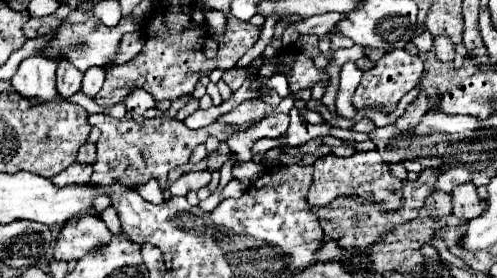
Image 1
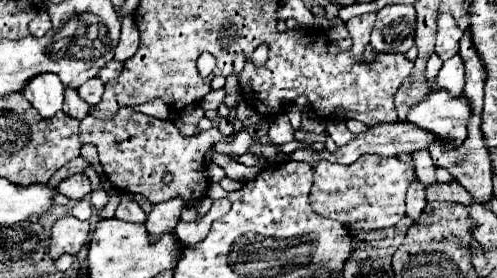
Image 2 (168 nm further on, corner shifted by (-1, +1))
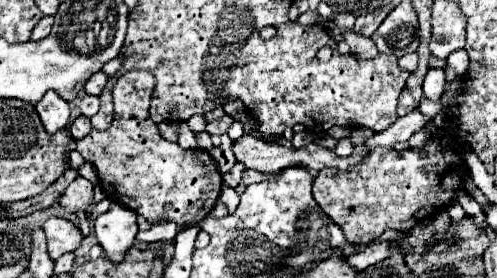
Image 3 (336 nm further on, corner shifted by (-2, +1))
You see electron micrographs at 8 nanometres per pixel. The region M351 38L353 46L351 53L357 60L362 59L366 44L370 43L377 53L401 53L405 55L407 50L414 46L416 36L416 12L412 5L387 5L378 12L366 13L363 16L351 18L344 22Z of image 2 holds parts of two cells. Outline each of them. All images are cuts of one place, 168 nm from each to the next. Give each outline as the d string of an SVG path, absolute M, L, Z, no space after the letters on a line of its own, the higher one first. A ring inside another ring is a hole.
M387 5L378 11L370 36L377 53L401 53L414 46L416 12L412 5Z
M378 12L366 13L363 16L351 18L344 22L344 26L347 28L349 34L351 34L351 38L353 38L353 46L350 51L357 60L362 59L363 50L366 44L370 43L370 36L377 14Z

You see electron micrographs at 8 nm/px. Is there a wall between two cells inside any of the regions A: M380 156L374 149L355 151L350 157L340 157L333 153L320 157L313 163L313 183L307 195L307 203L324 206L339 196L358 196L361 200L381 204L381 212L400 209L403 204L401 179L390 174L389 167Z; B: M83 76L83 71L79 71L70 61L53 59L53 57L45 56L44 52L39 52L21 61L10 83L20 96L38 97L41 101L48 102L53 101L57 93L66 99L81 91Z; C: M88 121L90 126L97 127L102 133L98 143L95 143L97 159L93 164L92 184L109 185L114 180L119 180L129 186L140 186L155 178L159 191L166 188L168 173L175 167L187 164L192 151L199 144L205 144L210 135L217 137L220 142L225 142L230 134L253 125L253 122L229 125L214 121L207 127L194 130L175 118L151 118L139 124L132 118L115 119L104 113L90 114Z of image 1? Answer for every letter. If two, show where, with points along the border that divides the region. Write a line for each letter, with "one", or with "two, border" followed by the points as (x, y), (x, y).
A: one
B: two, border (57, 59), (54, 71), (57, 92)
C: one

